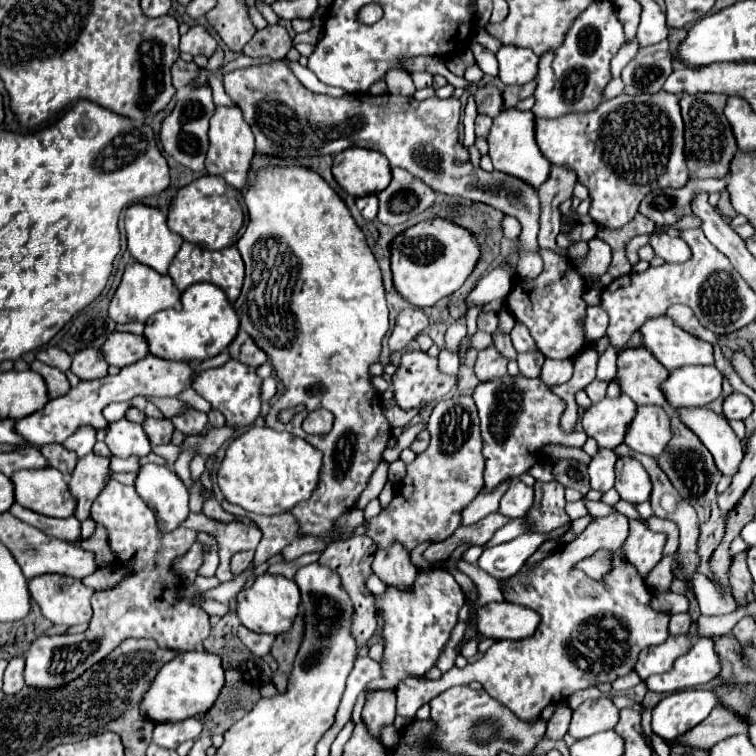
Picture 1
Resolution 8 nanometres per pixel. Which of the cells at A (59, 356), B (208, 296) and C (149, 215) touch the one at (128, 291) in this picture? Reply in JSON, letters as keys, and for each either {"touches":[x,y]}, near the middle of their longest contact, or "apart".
{"A":"apart","B":{"touches":[167,309]},"C":{"touches":[151,267]}}

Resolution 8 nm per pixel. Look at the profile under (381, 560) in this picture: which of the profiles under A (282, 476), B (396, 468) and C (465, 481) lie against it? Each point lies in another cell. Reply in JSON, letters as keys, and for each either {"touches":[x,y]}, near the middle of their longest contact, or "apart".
{"A":"apart","B":"apart","C":{"touches":[393,543]}}

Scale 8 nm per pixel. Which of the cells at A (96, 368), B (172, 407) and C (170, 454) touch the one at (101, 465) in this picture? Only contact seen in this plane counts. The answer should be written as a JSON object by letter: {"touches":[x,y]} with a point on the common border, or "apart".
{"A":"apart","B":"apart","C":"apart"}

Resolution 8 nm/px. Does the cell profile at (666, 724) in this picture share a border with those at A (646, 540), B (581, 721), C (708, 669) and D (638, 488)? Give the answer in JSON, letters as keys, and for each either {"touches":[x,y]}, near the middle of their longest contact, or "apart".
{"A":"apart","B":"apart","C":{"touches":[684,689]},"D":"apart"}

